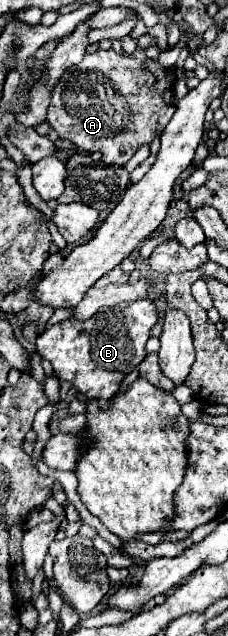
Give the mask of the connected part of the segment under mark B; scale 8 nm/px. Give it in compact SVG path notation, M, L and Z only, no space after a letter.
M136 300L132 304L102 308L102 312L88 320L58 322L38 336L36 346L40 354L52 362L60 380L70 382L86 398L110 400L118 392L124 376L146 358L146 342L156 320L158 314L152 300Z

